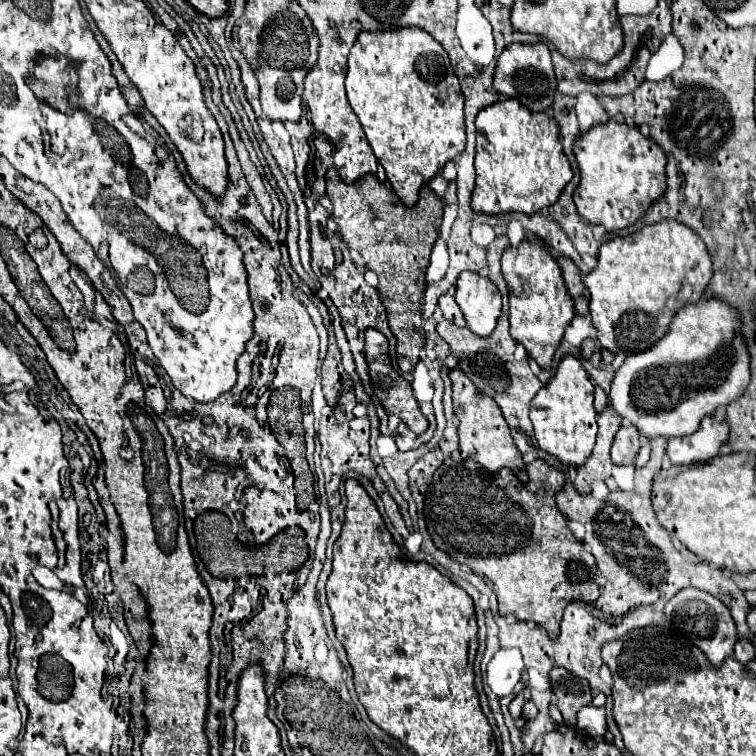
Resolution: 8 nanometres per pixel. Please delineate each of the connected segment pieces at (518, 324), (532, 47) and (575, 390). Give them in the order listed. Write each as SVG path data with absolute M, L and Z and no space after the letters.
M523 240L519 246L509 246L501 256L501 268L509 284L511 334L519 344L525 346L529 356L541 368L549 368L563 332L575 316L573 298L567 294L561 268L549 254L547 246L533 240Z
M543 42L509 44L497 60L493 86L499 94L505 94L509 98L517 98L531 112L545 112L553 104L553 94L555 94L555 88L557 88L549 48Z
M565 356L557 366L555 376L535 394L529 418L535 428L535 438L547 454L557 456L567 466L581 466L581 462L589 458L595 446L597 412L593 408L593 384L575 356Z

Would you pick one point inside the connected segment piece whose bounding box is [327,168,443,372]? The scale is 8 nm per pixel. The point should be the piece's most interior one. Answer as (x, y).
(395, 241)

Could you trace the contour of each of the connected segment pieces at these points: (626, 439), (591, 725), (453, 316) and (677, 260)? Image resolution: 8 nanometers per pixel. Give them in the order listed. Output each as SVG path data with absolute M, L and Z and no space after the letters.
M631 424L621 426L619 432L615 434L615 442L613 442L613 448L611 448L613 464L617 464L617 466L633 464L639 448L641 448L641 438L639 438L637 428L631 426Z
M585 706L579 710L577 716L577 726L587 732L591 738L603 736L607 732L607 718L605 718L605 708L595 708L595 706Z
M443 294L443 296L439 298L439 308L441 308L443 316L445 316L449 322L453 322L453 324L457 324L457 326L465 326L463 312L459 310L453 294Z
M661 220L659 224L645 226L625 238L615 238L599 248L597 268L585 276L585 286L591 292L591 318L597 328L597 338L603 348L613 354L637 354L653 346L663 334L669 332L669 324L677 310L687 302L695 302L703 296L713 276L713 262L709 258L705 242L685 224L675 220Z

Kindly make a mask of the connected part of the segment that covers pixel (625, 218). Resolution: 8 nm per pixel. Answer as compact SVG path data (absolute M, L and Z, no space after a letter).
M609 120L585 132L575 142L575 158L581 170L581 184L575 190L575 206L589 224L603 224L607 230L619 230L639 220L667 188L667 156L661 146L645 138L635 126Z

